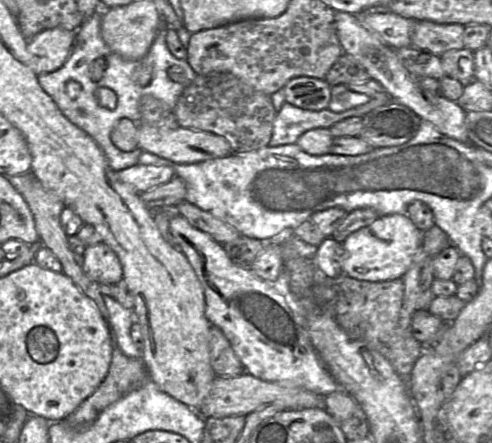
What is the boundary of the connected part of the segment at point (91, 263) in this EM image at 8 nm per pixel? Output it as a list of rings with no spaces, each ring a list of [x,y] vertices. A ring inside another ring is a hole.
[[[102,242],[87,246],[83,254],[83,270],[98,284],[115,285],[123,276],[118,256]]]

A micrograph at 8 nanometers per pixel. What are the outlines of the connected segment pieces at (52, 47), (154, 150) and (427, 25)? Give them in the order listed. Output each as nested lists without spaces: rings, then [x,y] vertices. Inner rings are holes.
[[[53,27],[39,32],[27,41],[31,67],[37,75],[60,68],[69,57],[76,41],[76,32]]]
[[[138,124],[138,148],[177,164],[191,164],[222,158],[232,153],[229,142],[222,136],[178,127],[175,130]]]
[[[429,20],[415,21],[411,34],[411,45],[440,56],[451,49],[461,49],[464,26],[457,23],[438,24]]]

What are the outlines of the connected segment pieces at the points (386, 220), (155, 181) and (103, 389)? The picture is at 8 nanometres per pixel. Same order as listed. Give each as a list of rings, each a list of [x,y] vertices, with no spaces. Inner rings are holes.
[[[407,214],[379,216],[370,225],[353,232],[342,243],[343,273],[354,279],[370,282],[402,278],[421,250],[422,234]]]
[[[136,164],[116,171],[116,176],[119,181],[131,185],[138,193],[143,193],[169,182],[176,174],[168,166]]]
[[[111,329],[110,337],[112,358],[108,373],[98,388],[63,420],[71,426],[91,424],[106,407],[151,380],[142,358],[126,356],[118,347]]]

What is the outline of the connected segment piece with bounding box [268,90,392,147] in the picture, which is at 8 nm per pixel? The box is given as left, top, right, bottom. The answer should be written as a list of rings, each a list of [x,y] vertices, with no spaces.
[[[385,90],[377,98],[372,98],[363,105],[340,113],[332,112],[328,108],[319,111],[305,110],[284,102],[274,119],[272,135],[268,146],[276,147],[294,144],[303,133],[311,129],[329,129],[335,123],[346,118],[355,116],[364,117],[370,111],[387,104],[391,100],[391,97]]]

